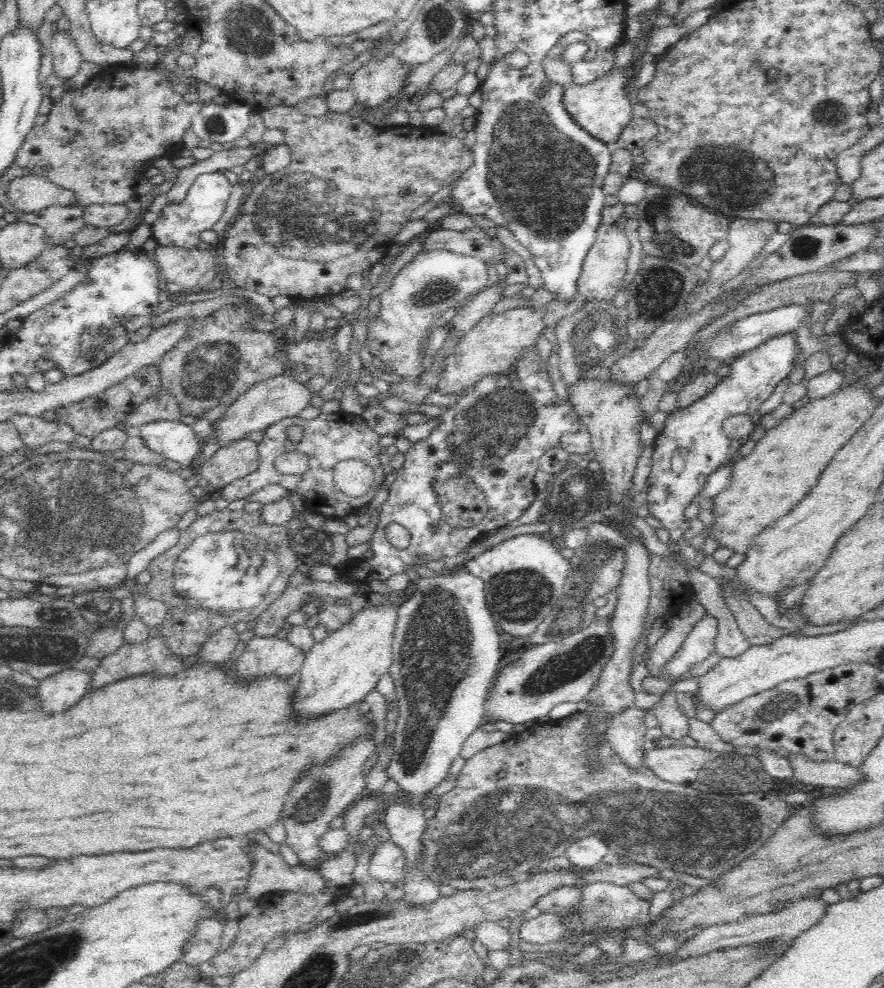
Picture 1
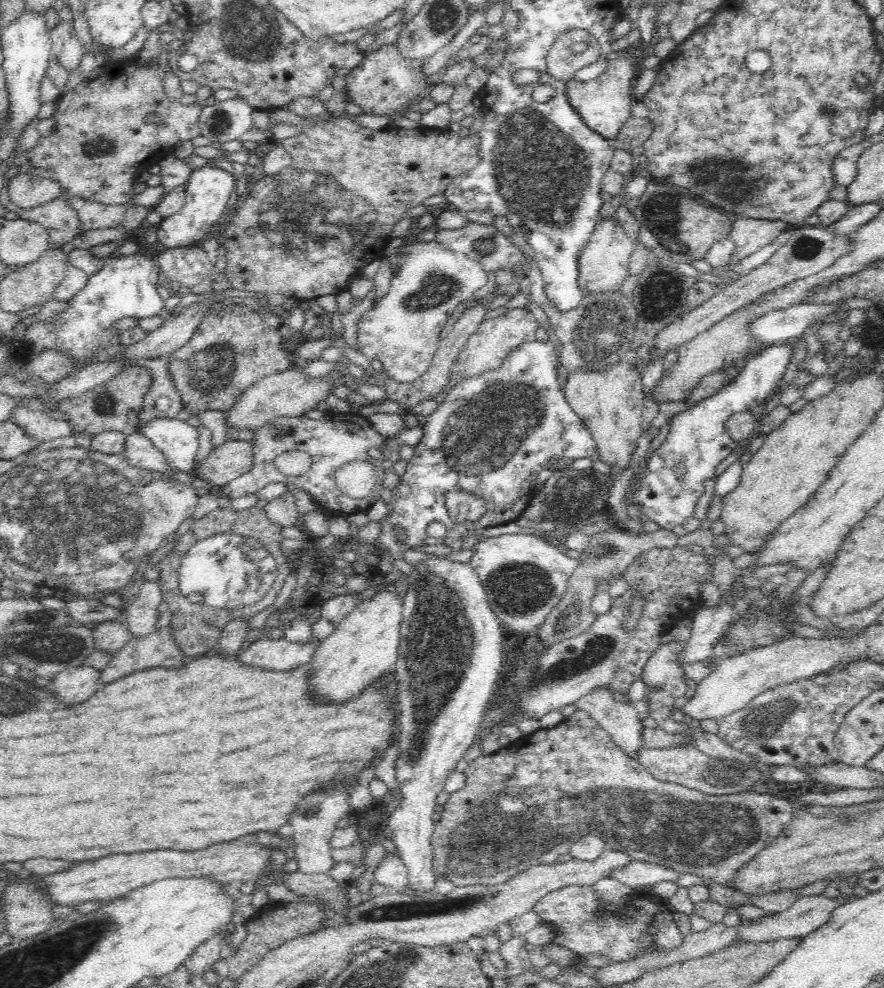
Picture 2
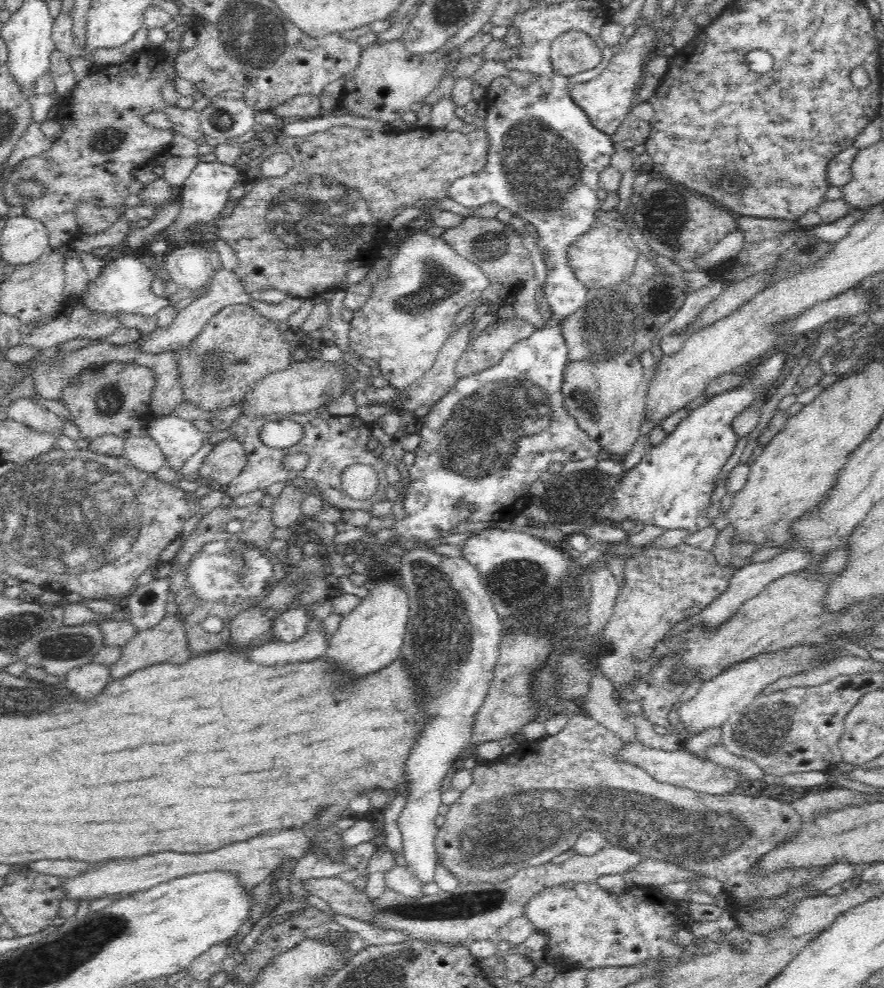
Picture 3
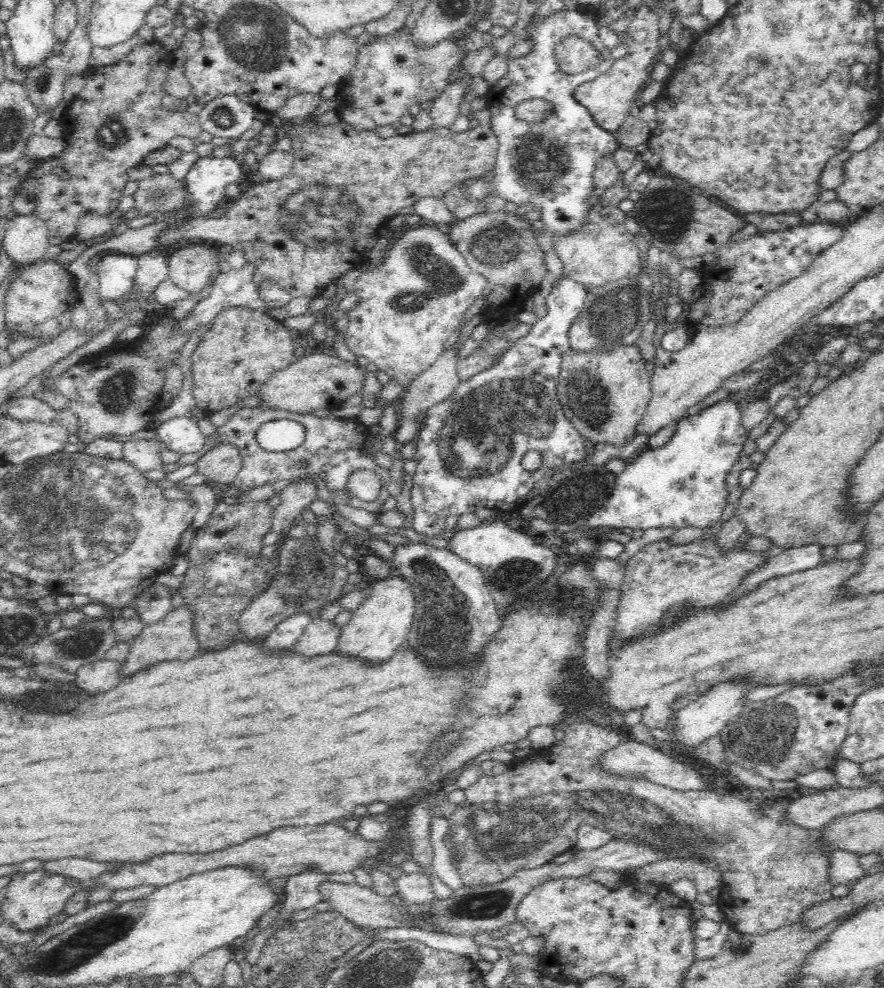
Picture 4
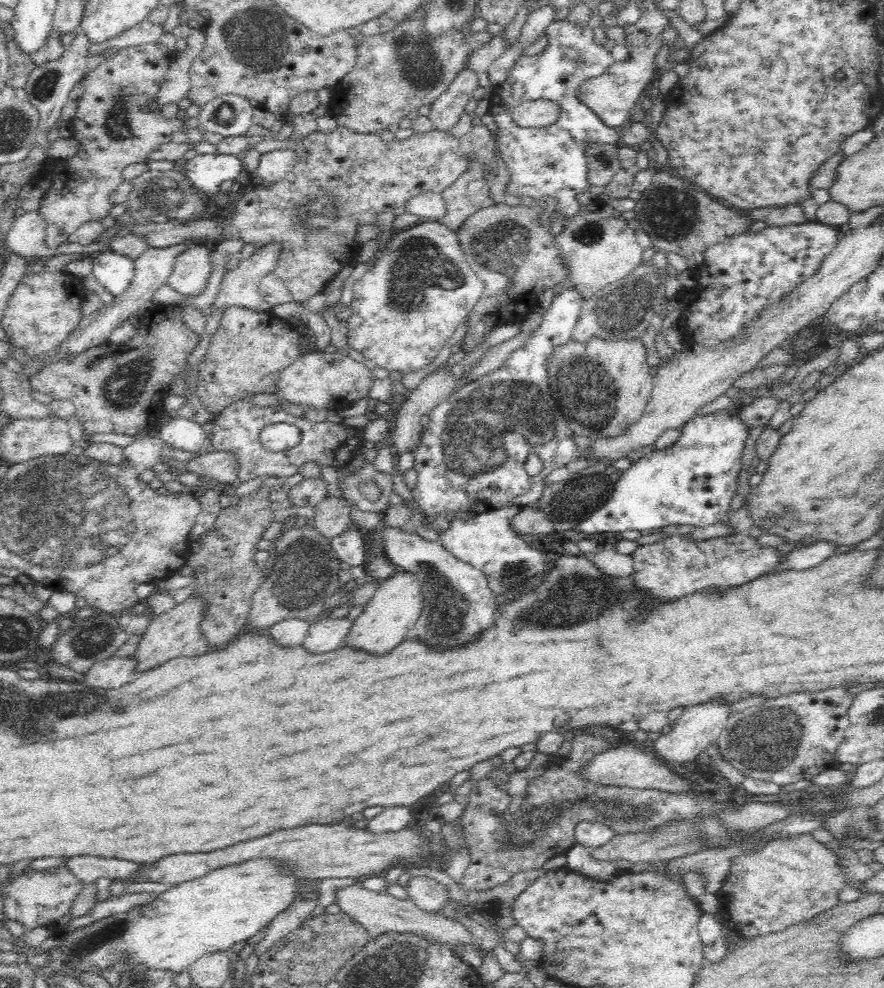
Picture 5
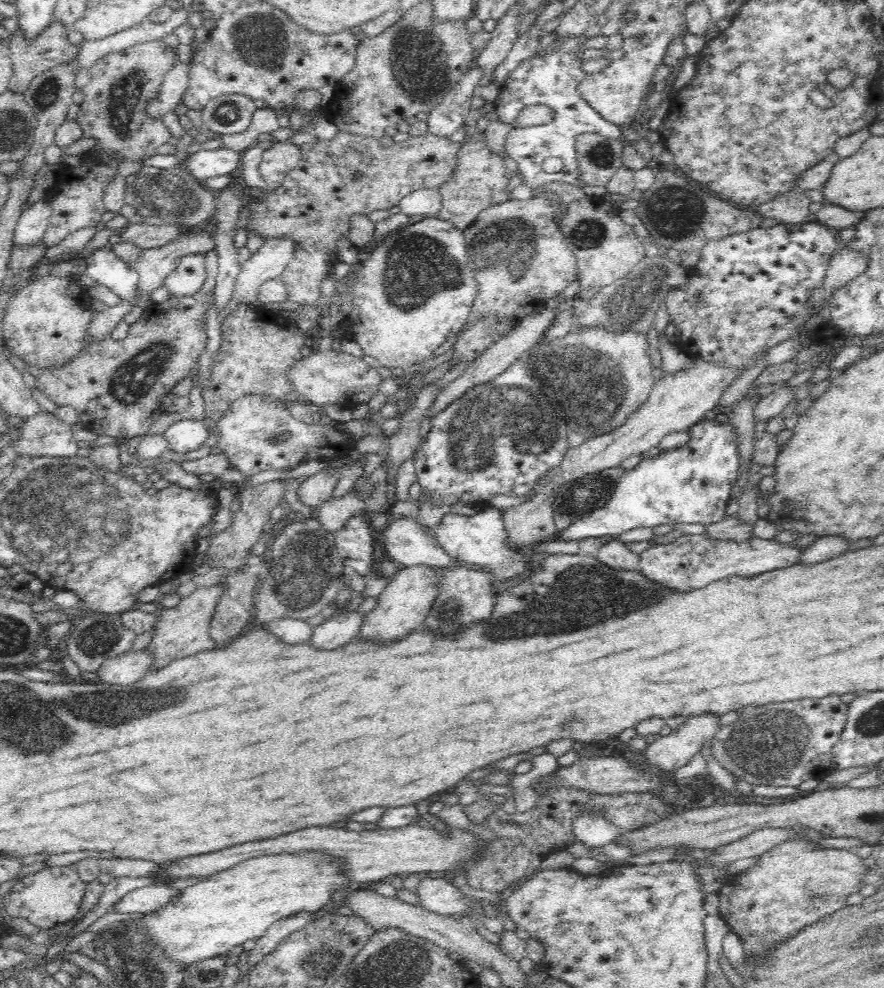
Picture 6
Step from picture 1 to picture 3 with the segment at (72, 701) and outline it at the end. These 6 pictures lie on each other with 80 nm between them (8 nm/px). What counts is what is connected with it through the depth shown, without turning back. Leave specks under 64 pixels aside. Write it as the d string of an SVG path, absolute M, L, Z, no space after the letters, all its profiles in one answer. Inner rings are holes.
M90 662L69 670L60 685L71 690L73 694L76 694L76 697L88 700L88 698L100 694L110 682L112 680L109 666Z

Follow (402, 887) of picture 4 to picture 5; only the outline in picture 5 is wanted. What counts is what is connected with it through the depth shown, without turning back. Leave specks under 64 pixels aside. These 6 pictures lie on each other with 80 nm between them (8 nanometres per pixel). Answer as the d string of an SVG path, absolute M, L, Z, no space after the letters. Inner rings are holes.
M415 876L406 882L404 887L408 898L415 902L421 910L438 914L440 910L451 903L450 891L446 886L426 876Z

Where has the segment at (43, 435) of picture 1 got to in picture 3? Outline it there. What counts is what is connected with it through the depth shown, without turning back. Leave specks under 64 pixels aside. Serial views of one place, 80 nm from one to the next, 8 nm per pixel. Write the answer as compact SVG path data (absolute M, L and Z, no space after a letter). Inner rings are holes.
M31 399L12 400L6 414L10 419L42 432L58 432L60 428L63 429L62 419L58 415Z

